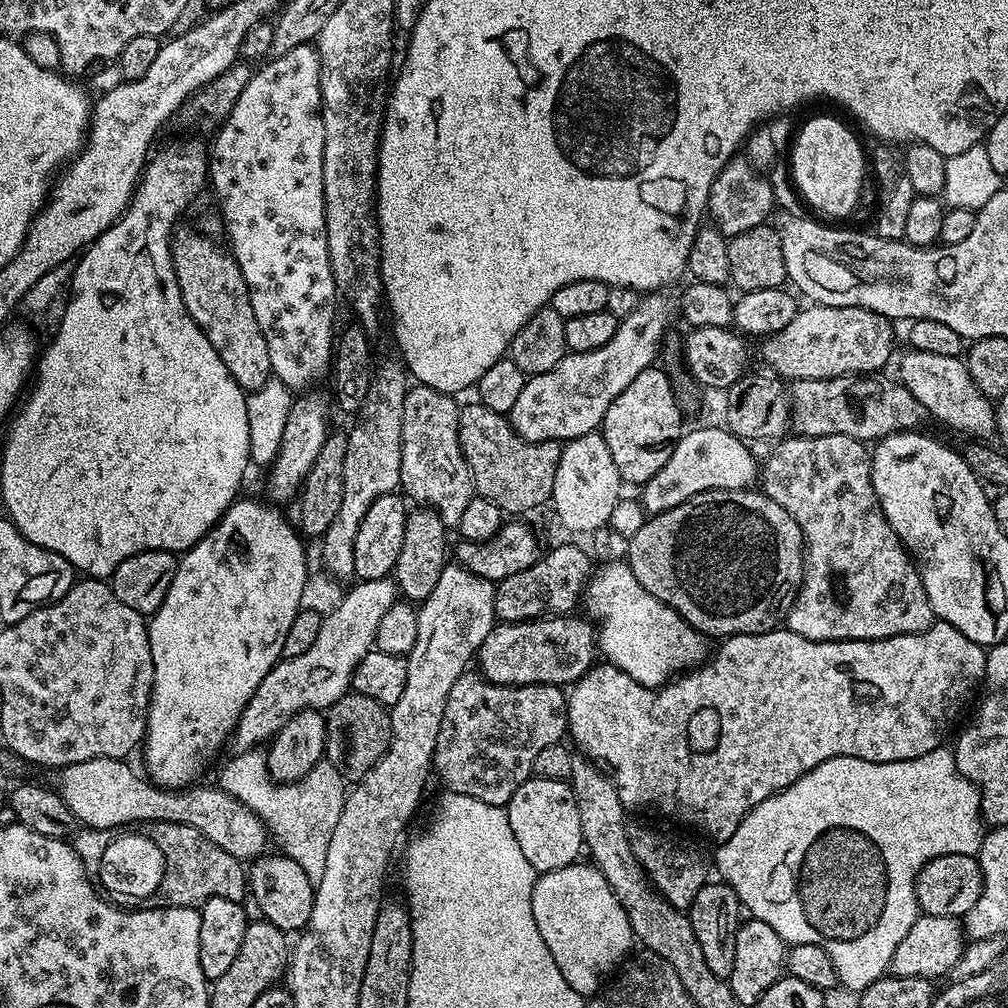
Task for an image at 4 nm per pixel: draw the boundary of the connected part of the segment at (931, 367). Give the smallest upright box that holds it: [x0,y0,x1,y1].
[898,350,996,438]

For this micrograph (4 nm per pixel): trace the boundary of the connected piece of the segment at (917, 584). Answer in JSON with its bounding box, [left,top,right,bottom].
[758,434,934,640]

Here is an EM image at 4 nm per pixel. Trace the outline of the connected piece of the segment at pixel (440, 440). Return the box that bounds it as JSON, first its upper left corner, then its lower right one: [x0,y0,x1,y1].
[400,384,474,526]

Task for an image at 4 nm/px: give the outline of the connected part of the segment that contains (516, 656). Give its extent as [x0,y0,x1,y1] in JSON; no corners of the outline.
[478,614,598,686]

